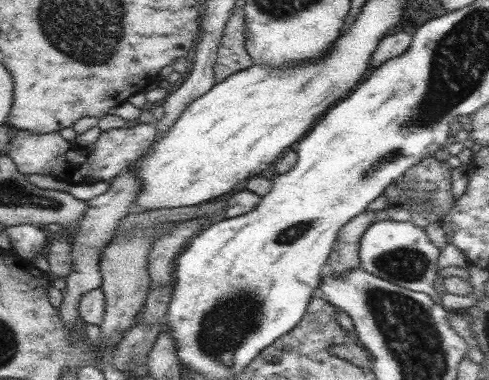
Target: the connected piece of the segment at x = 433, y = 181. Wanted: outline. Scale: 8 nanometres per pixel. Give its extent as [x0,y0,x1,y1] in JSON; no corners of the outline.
[383,156,457,228]

